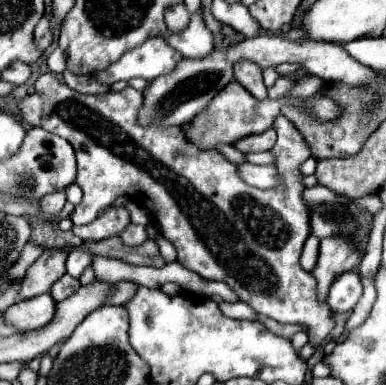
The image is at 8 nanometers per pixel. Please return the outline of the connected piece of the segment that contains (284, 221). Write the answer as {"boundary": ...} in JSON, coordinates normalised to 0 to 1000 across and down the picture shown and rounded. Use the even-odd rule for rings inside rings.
{"boundary":[[[135,190],[109,195],[88,216],[88,226],[93,242],[52,262],[47,294],[62,319],[145,345],[192,382],[202,418],[197,475],[218,496],[218,512],[207,532],[197,532],[187,558],[192,584],[223,584],[244,574],[254,553],[285,538],[311,506],[352,512],[394,558],[404,558],[420,610],[456,642],[461,683],[472,694],[513,709],[528,725],[580,730],[622,771],[622,782],[642,787],[674,818],[689,818],[720,839],[788,844],[803,896],[834,896],[834,886],[865,855],[865,813],[850,787],[834,787],[824,777],[819,725],[808,725],[808,709],[788,704],[772,683],[788,626],[803,610],[803,538],[782,506],[793,481],[782,475],[788,455],[777,444],[782,423],[803,408],[803,387],[788,371],[777,340],[736,299],[725,299],[710,319],[718,366],[705,384],[731,475],[705,491],[663,491],[622,470],[622,460],[611,455],[611,429],[560,387],[518,387],[508,371],[497,371],[477,351],[472,330],[435,335],[404,325],[363,325],[358,288],[368,283],[373,247],[342,226],[326,226],[321,236],[280,236],[269,247],[212,247],[181,231]]]}

